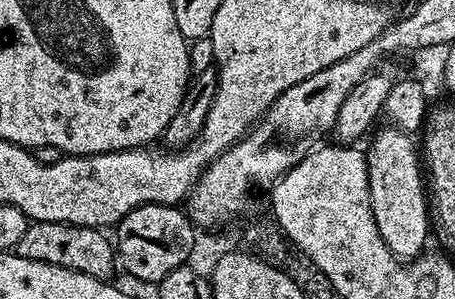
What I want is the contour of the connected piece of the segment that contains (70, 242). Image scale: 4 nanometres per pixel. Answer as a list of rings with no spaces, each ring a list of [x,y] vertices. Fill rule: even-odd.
[[[56,221],[31,222],[30,228],[20,237],[16,254],[28,257],[28,261],[44,261],[48,265],[60,265],[60,269],[72,269],[76,273],[88,273],[88,277],[109,280],[116,267],[116,247],[105,230],[97,227],[81,227]]]

